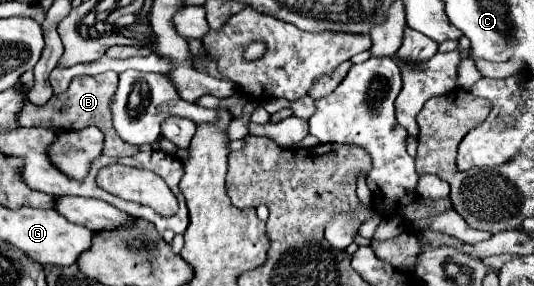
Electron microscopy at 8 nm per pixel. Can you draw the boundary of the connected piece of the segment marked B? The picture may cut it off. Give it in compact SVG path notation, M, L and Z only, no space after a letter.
M107 71L99 77L75 77L69 89L61 95L53 95L45 105L33 105L29 99L23 103L23 109L17 113L19 127L49 127L49 129L83 129L87 125L97 125L105 133L105 149L103 153L109 157L127 157L135 155L139 147L125 143L117 131L113 131L113 117L109 111L109 103L117 91L117 73Z

